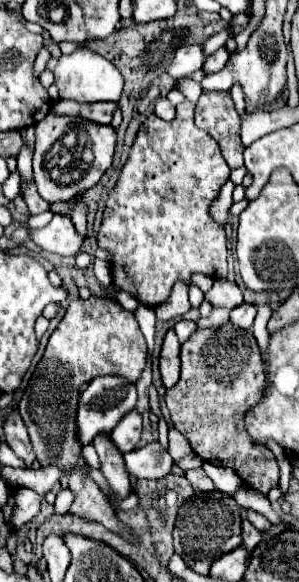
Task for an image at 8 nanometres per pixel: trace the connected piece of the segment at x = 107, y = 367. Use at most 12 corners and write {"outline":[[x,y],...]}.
{"outline":[[113,298],[73,300],[17,408],[71,512],[131,544],[87,476],[81,384],[137,382],[145,338]]}

